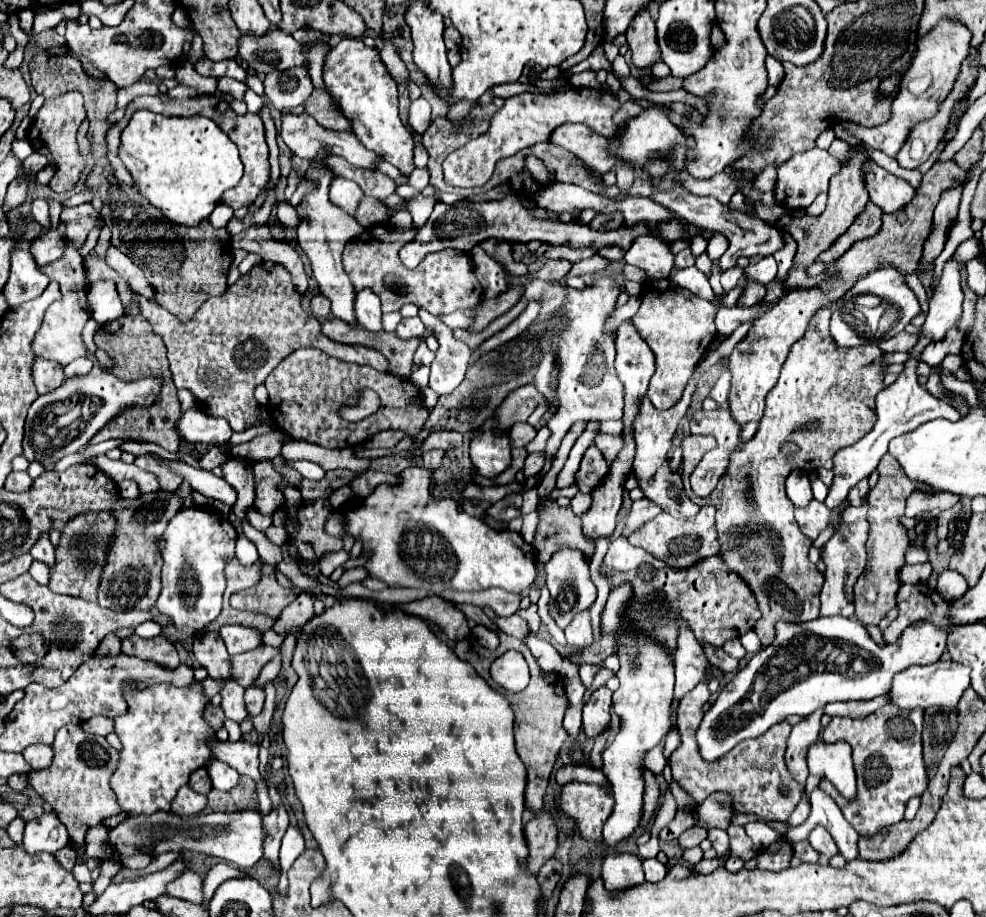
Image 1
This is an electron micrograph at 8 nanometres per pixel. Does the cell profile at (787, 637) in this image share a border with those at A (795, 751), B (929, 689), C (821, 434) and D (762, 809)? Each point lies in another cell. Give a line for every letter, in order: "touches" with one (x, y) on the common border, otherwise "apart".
A: touches (814, 712)
B: touches (904, 668)
C: touches (787, 621)
D: touches (697, 745)

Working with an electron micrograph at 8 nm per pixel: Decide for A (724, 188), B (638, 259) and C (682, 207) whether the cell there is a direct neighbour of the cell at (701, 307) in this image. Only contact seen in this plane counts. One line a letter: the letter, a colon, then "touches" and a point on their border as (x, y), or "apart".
A: apart
B: touches (657, 278)
C: apart

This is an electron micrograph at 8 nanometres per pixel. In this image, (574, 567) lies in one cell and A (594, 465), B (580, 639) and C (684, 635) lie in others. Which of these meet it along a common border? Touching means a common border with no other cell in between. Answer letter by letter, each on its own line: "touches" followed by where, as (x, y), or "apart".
A: apart
B: touches (574, 616)
C: apart

